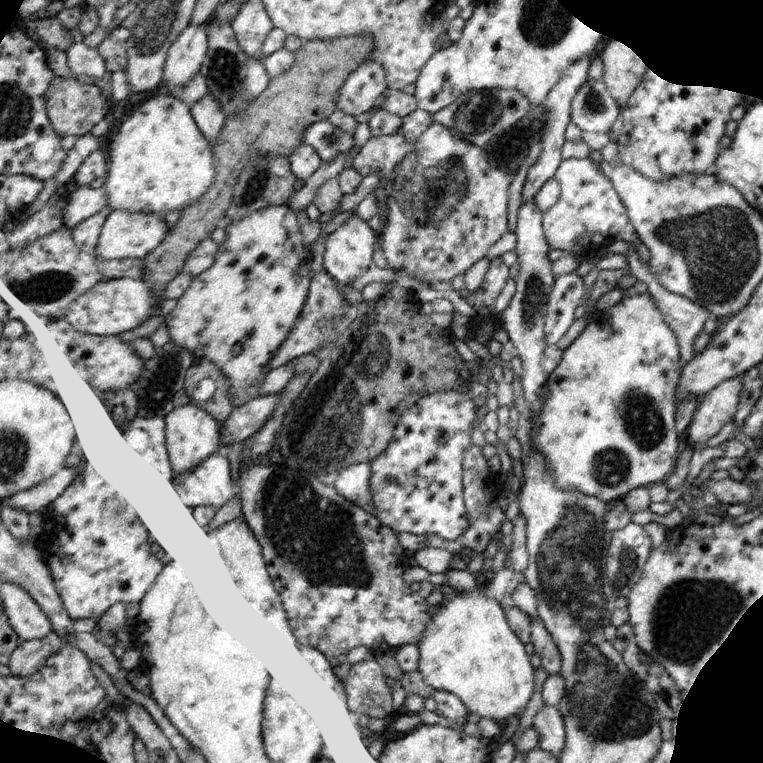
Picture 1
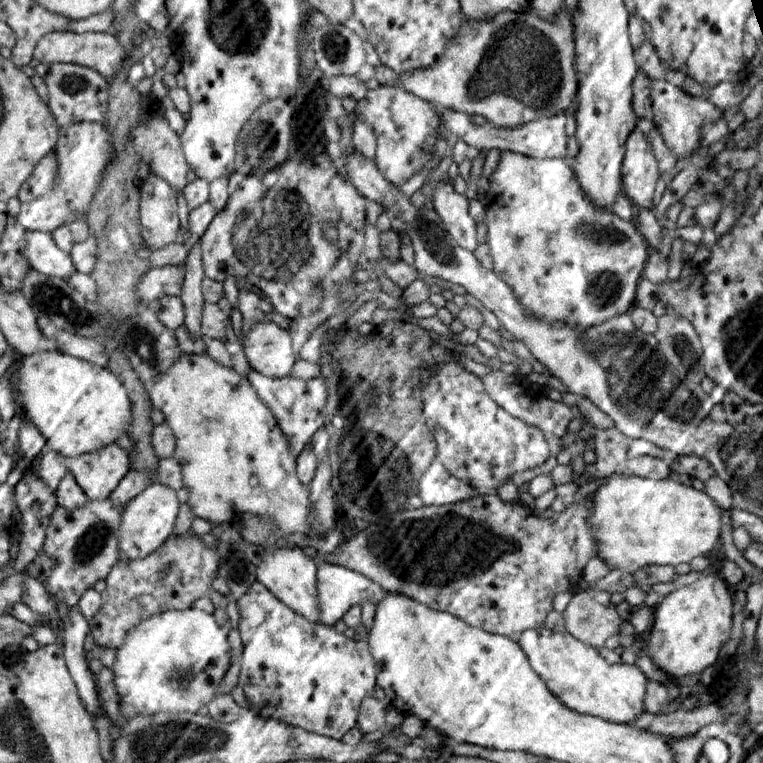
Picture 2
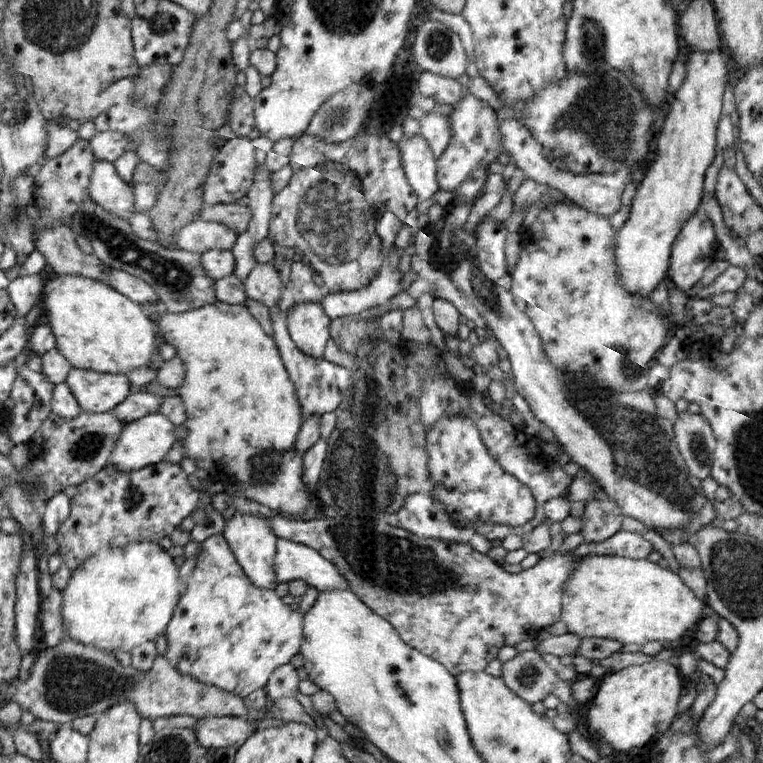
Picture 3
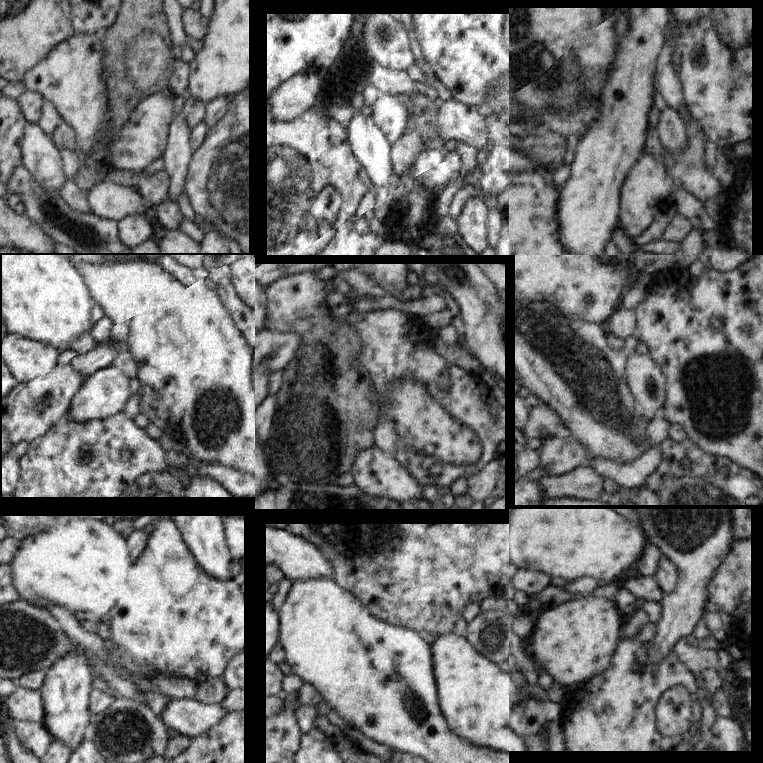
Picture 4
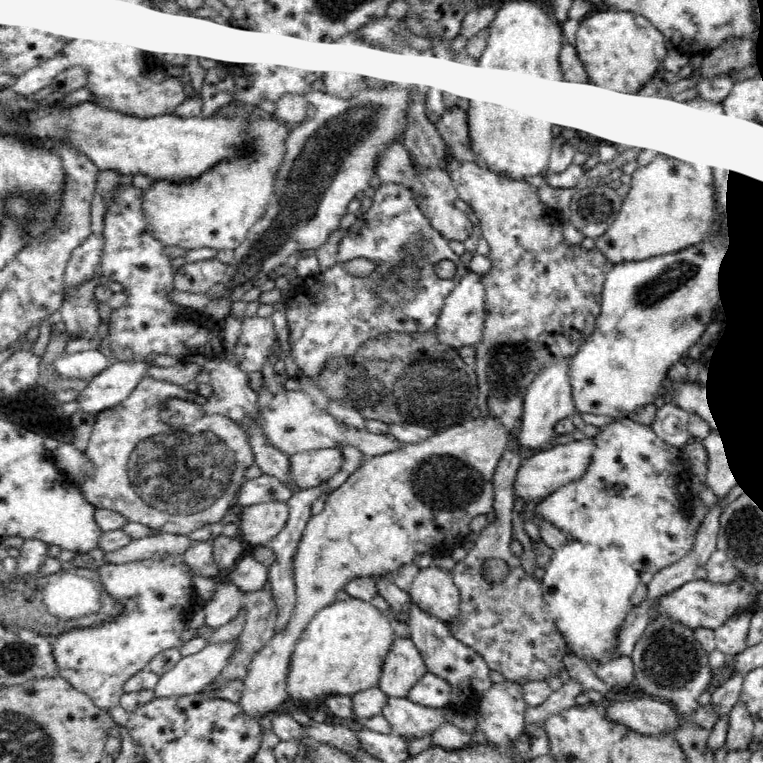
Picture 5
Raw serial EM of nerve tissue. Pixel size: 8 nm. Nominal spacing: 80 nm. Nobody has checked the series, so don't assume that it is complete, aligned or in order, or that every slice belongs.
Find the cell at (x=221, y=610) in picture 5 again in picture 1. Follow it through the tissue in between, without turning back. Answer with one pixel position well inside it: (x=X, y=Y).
(x=325, y=139)

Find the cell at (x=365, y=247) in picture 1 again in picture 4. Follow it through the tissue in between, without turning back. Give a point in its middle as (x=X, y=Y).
(x=250, y=276)

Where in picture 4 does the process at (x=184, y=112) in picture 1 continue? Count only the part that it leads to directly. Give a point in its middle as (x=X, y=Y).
(x=43, y=297)

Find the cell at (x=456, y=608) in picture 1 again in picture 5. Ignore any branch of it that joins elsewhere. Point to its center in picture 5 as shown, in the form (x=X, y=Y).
(x=510, y=124)

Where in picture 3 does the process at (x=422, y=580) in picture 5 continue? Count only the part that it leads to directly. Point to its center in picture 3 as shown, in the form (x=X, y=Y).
(x=147, y=439)

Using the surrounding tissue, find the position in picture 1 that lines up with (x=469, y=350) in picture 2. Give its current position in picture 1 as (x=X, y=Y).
(x=481, y=410)

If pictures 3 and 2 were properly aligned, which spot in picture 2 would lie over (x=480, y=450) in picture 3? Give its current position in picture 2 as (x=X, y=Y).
(x=485, y=401)

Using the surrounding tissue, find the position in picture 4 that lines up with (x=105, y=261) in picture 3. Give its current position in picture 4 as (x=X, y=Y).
(x=30, y=225)

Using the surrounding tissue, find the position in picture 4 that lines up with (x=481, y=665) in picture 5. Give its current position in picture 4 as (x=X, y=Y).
(x=40, y=428)

